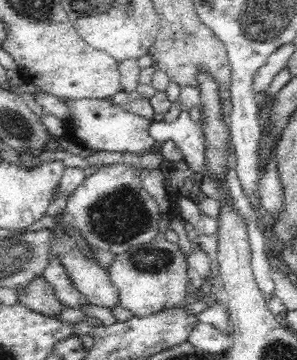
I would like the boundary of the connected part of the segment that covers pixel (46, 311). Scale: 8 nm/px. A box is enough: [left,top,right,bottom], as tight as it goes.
[18,276,64,318]

